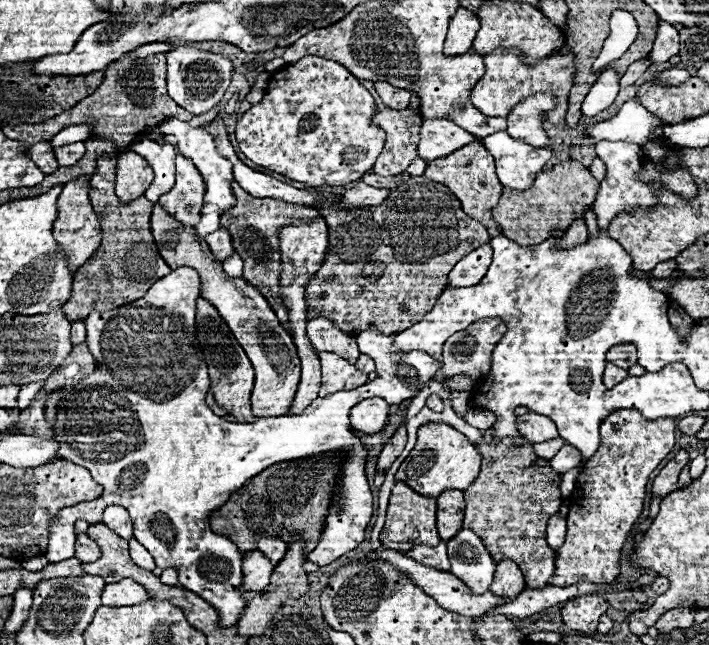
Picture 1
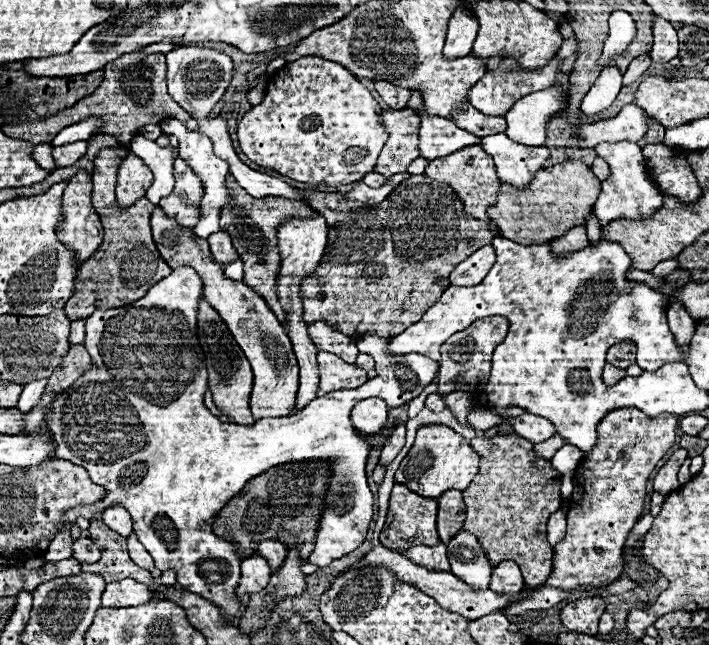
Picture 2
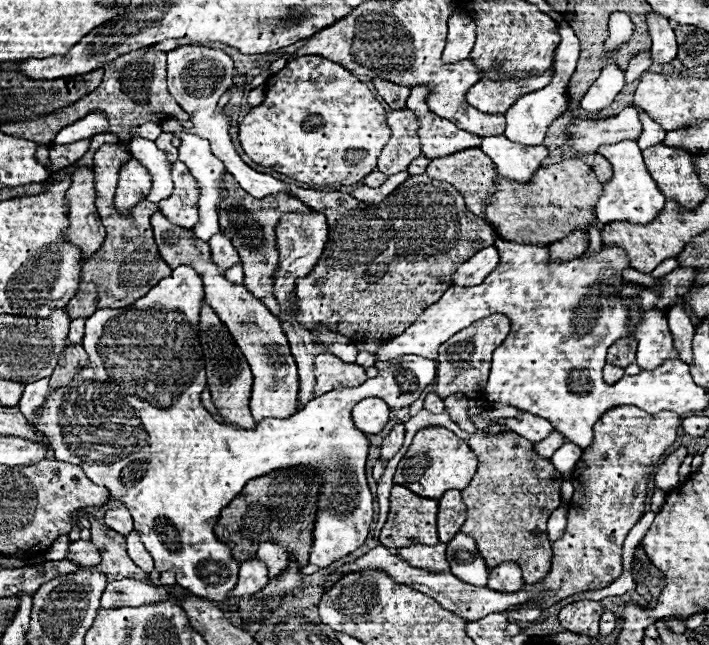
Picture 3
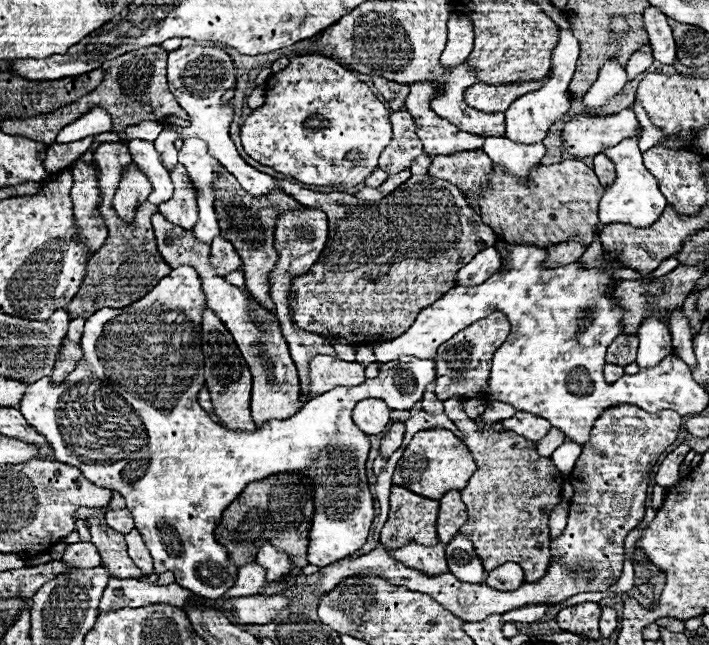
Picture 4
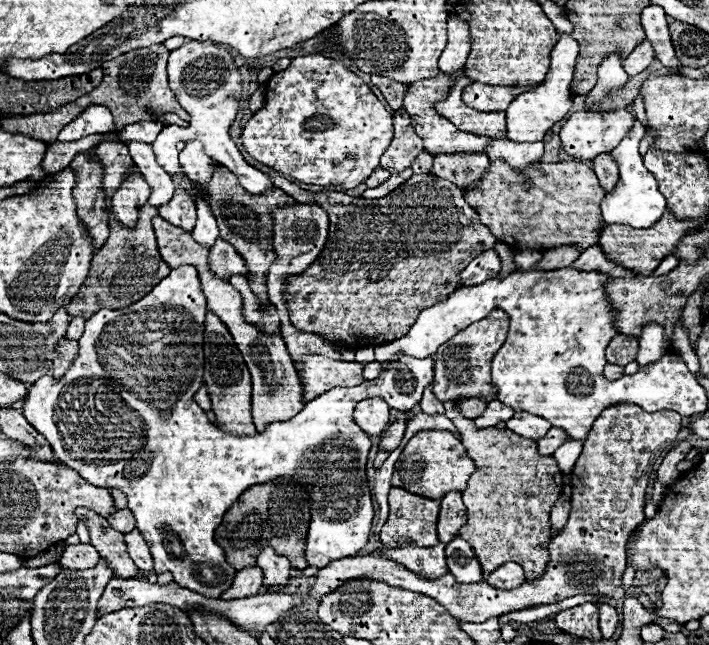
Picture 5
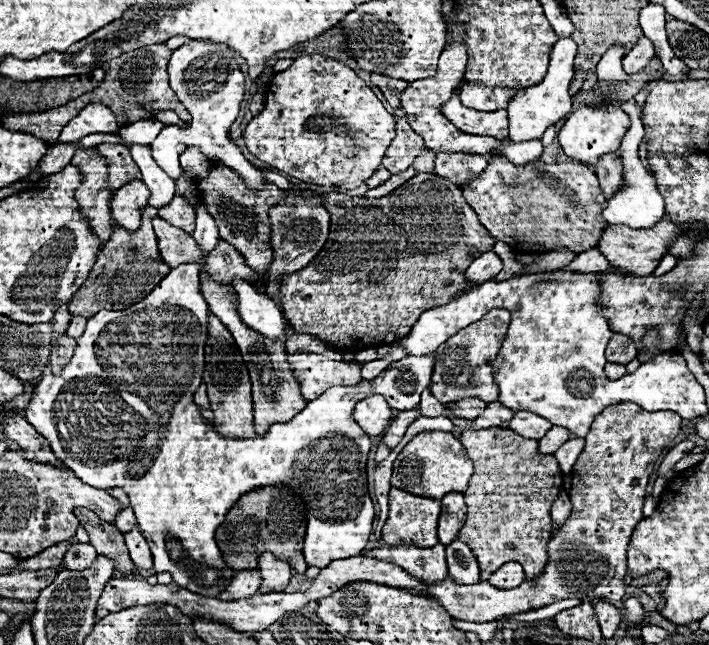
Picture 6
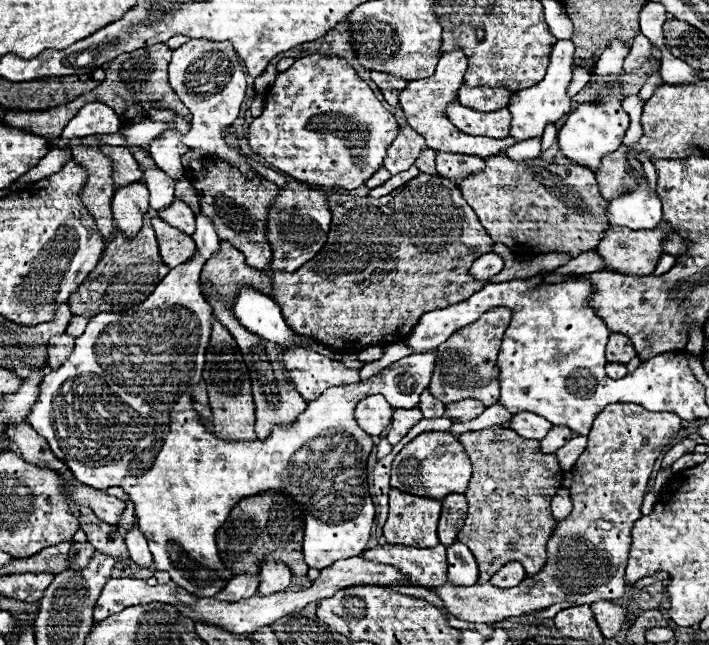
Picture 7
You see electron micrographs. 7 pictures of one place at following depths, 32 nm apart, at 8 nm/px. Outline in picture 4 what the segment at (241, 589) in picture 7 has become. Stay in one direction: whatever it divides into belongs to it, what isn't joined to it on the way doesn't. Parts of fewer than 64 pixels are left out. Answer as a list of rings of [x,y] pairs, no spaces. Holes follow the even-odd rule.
[[[256,562],[244,566],[238,570],[238,576],[236,576],[236,582],[234,586],[224,594],[224,598],[240,598],[240,596],[252,596],[252,594],[258,594],[262,590],[266,582],[266,572],[262,566],[258,566]]]

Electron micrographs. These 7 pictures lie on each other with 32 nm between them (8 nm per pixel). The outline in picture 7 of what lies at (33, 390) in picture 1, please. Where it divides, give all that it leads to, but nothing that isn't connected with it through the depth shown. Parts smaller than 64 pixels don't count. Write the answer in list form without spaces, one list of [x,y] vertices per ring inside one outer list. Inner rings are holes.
[[[200,214],[196,218],[196,232],[192,234],[194,240],[206,240],[206,250],[198,250],[198,254],[194,258],[190,258],[190,262],[184,262],[176,268],[172,268],[168,272],[168,276],[156,286],[156,290],[148,296],[148,300],[144,300],[140,306],[136,306],[134,310],[128,310],[128,312],[120,312],[120,314],[108,314],[108,312],[102,312],[102,314],[96,314],[94,318],[90,318],[88,326],[86,326],[86,332],[82,336],[76,338],[76,346],[72,350],[72,354],[68,356],[68,360],[58,368],[58,370],[52,370],[44,376],[42,380],[42,390],[40,390],[40,396],[32,408],[32,412],[28,414],[28,422],[30,426],[48,440],[52,452],[72,470],[74,478],[82,484],[88,484],[92,488],[110,488],[110,486],[120,486],[128,492],[130,500],[134,502],[134,508],[136,508],[136,518],[138,518],[138,526],[142,530],[142,534],[146,536],[148,540],[148,546],[150,546],[150,552],[154,554],[154,564],[156,564],[156,570],[164,570],[164,572],[170,572],[170,578],[182,586],[184,590],[188,590],[190,594],[198,596],[198,598],[208,598],[208,596],[216,596],[216,592],[222,590],[222,586],[228,584],[228,580],[232,578],[232,574],[226,570],[226,566],[220,562],[220,556],[218,556],[218,548],[216,548],[216,530],[224,524],[224,520],[228,518],[230,510],[244,498],[248,496],[258,496],[258,494],[266,494],[266,492],[288,492],[288,494],[302,494],[302,504],[308,504],[304,506],[304,512],[306,517],[304,521],[305,531],[302,545],[302,553],[304,555],[305,563],[310,568],[328,568],[332,566],[336,560],[344,560],[344,558],[354,558],[354,556],[360,556],[364,550],[366,550],[366,544],[368,544],[368,538],[370,538],[370,528],[372,528],[372,522],[374,522],[374,504],[372,504],[372,498],[370,498],[370,492],[368,492],[368,484],[366,484],[366,460],[368,460],[368,454],[372,450],[372,438],[368,434],[364,434],[364,430],[358,426],[356,418],[354,418],[354,410],[356,410],[356,402],[360,402],[360,398],[366,398],[368,394],[384,394],[386,400],[396,406],[396,408],[412,408],[412,406],[418,406],[420,402],[420,394],[428,388],[430,384],[430,378],[432,378],[432,372],[434,372],[434,362],[436,362],[436,352],[426,352],[426,354],[410,354],[386,368],[382,368],[378,374],[374,374],[372,378],[368,380],[360,380],[356,384],[350,384],[350,386],[332,386],[330,390],[322,392],[314,402],[308,402],[308,408],[298,416],[296,424],[282,430],[282,428],[274,428],[272,430],[272,436],[266,438],[264,442],[256,440],[256,442],[224,442],[224,440],[216,440],[212,432],[208,432],[202,424],[200,424],[200,416],[196,410],[192,410],[192,388],[202,380],[202,370],[204,370],[204,362],[206,362],[206,348],[208,348],[208,342],[210,342],[210,334],[212,334],[212,324],[216,320],[214,316],[214,310],[212,306],[208,306],[208,300],[202,296],[200,292],[200,272],[204,268],[204,264],[220,250],[220,238],[212,226],[212,222],[208,222],[204,218],[204,214]]]

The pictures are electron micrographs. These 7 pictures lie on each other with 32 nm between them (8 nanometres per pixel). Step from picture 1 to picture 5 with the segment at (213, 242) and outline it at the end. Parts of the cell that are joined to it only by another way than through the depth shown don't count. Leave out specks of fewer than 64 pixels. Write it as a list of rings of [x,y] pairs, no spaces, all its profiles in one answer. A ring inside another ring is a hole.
[[[218,238],[214,248],[210,250],[208,254],[208,264],[210,264],[210,270],[216,274],[216,278],[220,280],[226,280],[232,276],[232,274],[240,274],[240,276],[248,276],[248,268],[242,260],[242,256],[234,250],[232,244],[228,244],[226,240]]]

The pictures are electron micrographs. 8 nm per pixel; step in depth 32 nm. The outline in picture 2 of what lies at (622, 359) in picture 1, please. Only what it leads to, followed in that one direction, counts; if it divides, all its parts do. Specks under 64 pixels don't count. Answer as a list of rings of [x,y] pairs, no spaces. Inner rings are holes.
[[[622,340],[618,344],[614,344],[608,350],[606,362],[618,368],[628,368],[630,364],[636,364],[636,344],[632,340]]]

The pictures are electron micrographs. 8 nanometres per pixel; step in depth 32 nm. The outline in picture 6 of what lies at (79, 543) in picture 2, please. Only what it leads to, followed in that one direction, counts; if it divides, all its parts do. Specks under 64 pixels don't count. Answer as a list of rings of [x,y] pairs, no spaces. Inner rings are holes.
[[[72,544],[66,552],[66,568],[68,570],[84,570],[96,558],[96,550],[90,544]]]

